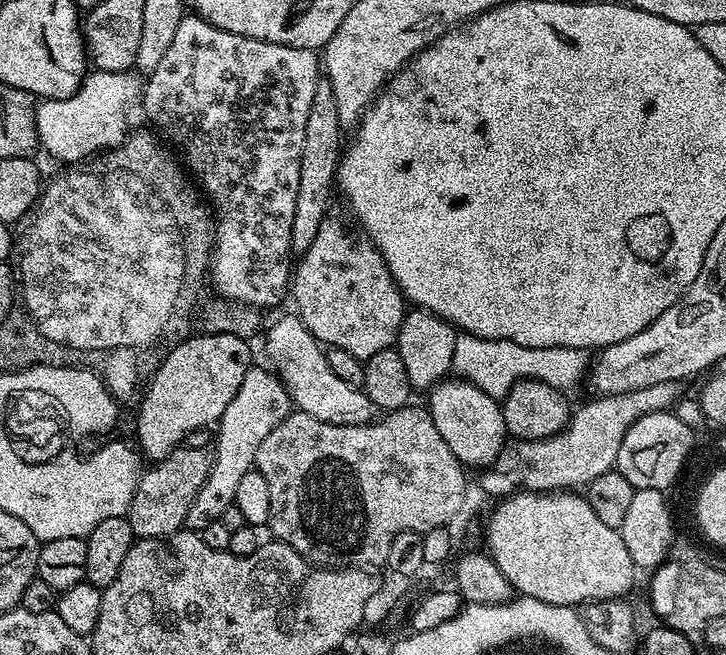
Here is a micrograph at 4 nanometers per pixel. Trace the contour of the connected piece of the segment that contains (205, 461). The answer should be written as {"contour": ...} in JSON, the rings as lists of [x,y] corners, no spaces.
{"contour":[[[181,446],[164,460],[157,460],[152,469],[141,471],[134,490],[133,501],[128,507],[128,521],[133,537],[141,540],[158,540],[173,536],[185,527],[184,519],[190,510],[190,502],[202,490],[212,469],[212,452],[208,448]]]}

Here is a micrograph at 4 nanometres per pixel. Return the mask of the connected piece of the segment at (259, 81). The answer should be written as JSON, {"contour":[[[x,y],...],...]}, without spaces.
{"contour":[[[185,14],[182,22],[178,22],[174,42],[170,42],[170,47],[166,49],[162,62],[158,62],[158,70],[154,70],[143,85],[142,105],[144,104],[145,114],[157,124],[155,127],[173,145],[176,143],[180,147],[179,155],[182,157],[187,171],[191,173],[195,183],[202,189],[203,195],[214,213],[214,255],[210,260],[210,284],[226,300],[237,300],[240,304],[246,304],[250,308],[267,310],[267,308],[274,307],[275,304],[282,303],[284,296],[286,300],[289,295],[290,273],[294,268],[290,230],[294,226],[294,206],[298,202],[298,170],[302,154],[302,138],[306,138],[306,118],[310,118],[310,102],[314,102],[314,92],[321,82],[322,60],[313,49],[291,48],[246,38],[238,34],[230,34],[226,30],[218,30],[198,15]]]}

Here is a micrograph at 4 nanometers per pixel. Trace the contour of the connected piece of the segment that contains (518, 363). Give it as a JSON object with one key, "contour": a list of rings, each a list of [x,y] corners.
{"contour":[[[467,334],[457,335],[454,342],[454,362],[452,372],[459,379],[478,386],[487,396],[503,401],[504,395],[520,380],[546,382],[561,390],[569,390],[580,379],[585,379],[590,368],[589,353],[582,348],[535,348],[518,346],[505,340],[487,340]]]}

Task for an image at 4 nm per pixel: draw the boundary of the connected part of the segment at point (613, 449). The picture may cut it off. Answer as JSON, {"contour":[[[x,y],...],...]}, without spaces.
{"contour":[[[681,381],[658,382],[654,386],[646,386],[642,390],[634,390],[626,394],[616,394],[614,396],[599,395],[596,400],[589,404],[584,404],[580,409],[571,413],[568,427],[563,428],[558,434],[547,436],[544,440],[516,440],[511,446],[505,447],[501,451],[495,464],[491,465],[483,473],[484,488],[495,498],[511,496],[513,492],[555,492],[557,490],[580,490],[598,474],[606,474],[613,471],[618,458],[618,450],[622,446],[622,438],[626,438],[626,430],[634,426],[638,418],[646,414],[655,412],[669,411],[675,404],[682,399]]]}

